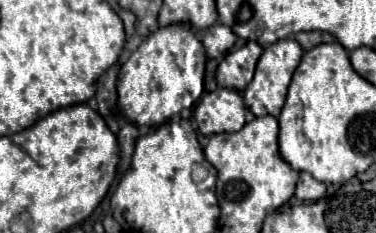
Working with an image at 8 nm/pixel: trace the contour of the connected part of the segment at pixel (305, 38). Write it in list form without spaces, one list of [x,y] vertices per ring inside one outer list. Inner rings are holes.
[[[299,32],[295,36],[295,40],[301,44],[303,50],[309,50],[309,48],[313,48],[313,46],[323,42],[323,34],[321,32]]]

